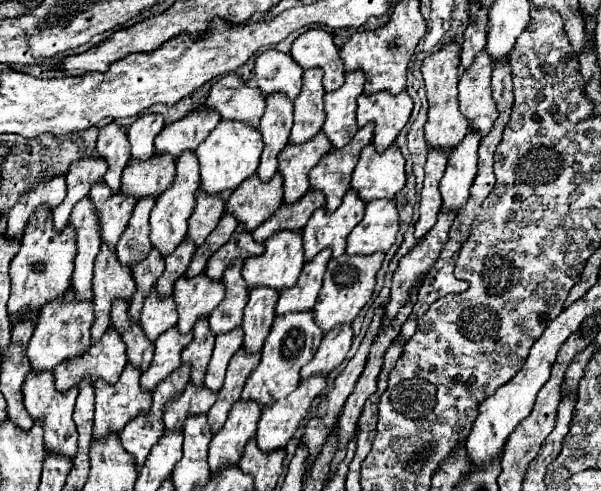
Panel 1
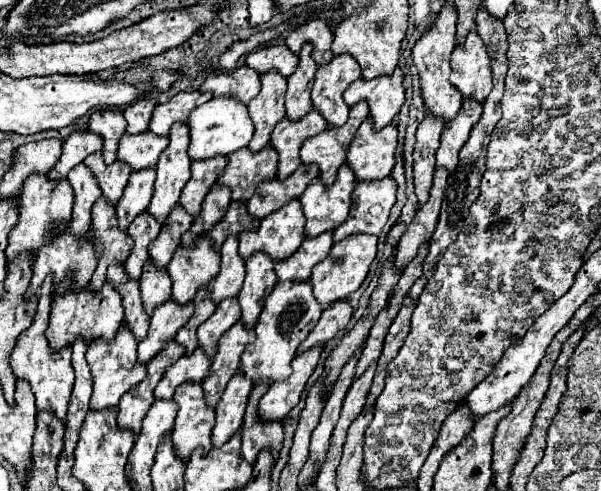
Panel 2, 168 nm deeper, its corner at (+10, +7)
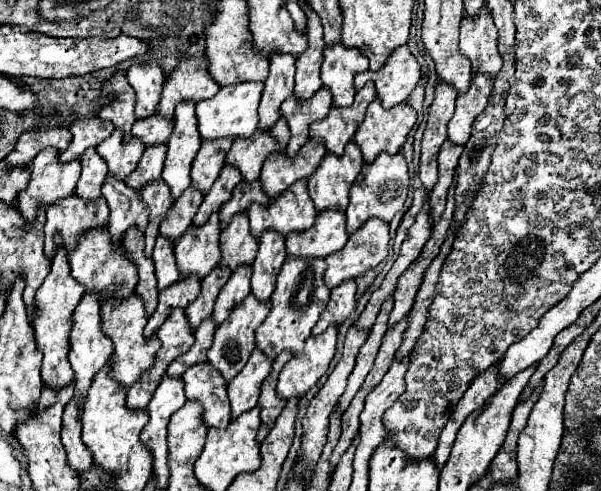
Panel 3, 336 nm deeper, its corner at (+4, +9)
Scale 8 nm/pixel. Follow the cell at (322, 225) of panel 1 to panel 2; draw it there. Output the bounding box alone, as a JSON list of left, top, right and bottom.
[300,163,356,237]

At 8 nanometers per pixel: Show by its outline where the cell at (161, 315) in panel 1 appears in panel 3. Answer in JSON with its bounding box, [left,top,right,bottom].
[154,235,180,291]

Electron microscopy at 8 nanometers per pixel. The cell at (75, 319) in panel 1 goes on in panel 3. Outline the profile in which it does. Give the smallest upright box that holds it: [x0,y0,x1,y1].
[44,197,108,259]

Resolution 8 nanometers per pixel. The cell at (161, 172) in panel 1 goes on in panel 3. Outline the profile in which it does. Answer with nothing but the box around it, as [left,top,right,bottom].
[132,115,174,147]

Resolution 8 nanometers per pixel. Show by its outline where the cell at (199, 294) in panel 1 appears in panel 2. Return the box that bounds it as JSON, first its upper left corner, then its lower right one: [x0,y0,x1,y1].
[166,235,220,305]

